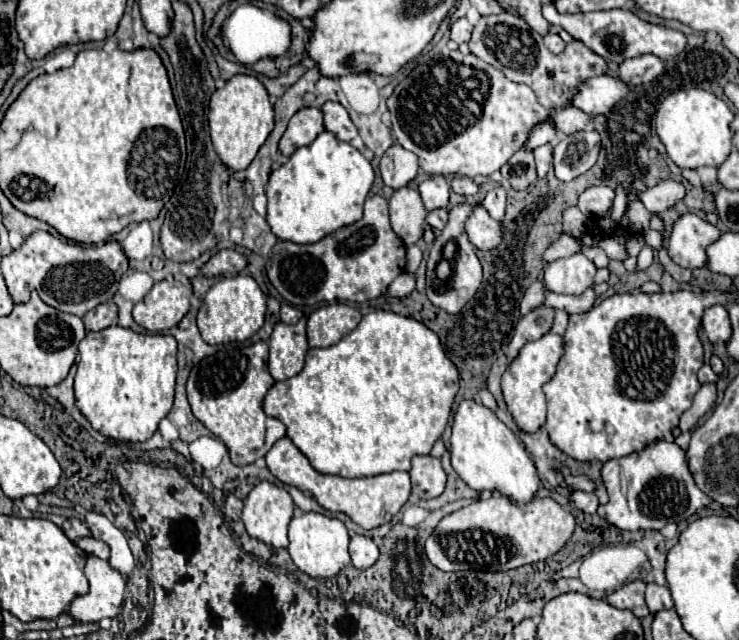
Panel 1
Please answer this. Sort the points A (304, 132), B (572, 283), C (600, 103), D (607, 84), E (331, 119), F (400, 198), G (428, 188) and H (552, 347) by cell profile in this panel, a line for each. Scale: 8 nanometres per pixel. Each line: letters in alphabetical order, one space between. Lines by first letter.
A
B
C D
E
F
G
H

